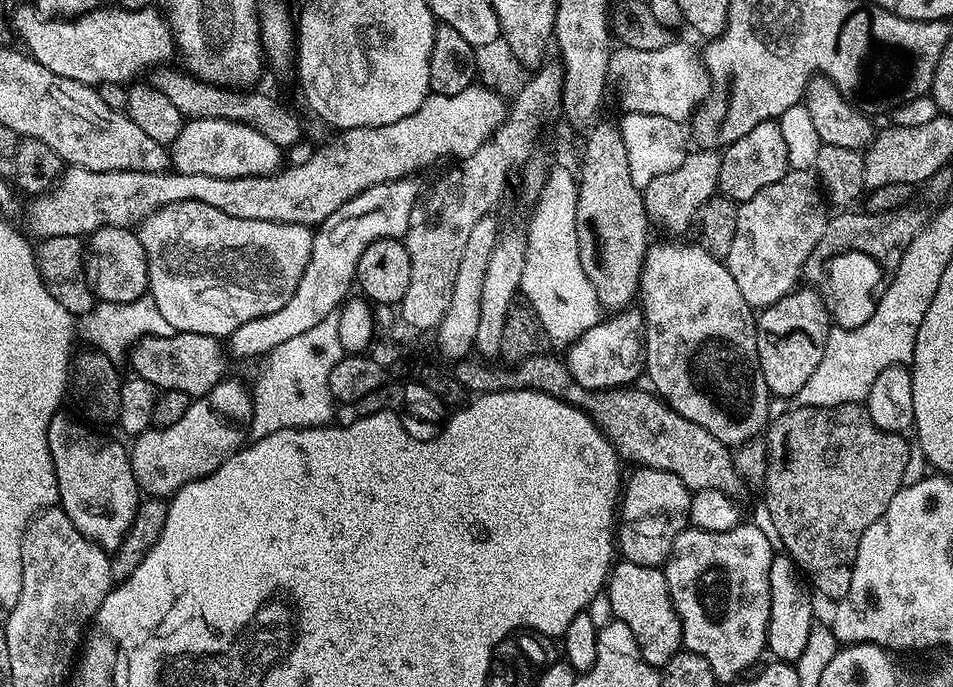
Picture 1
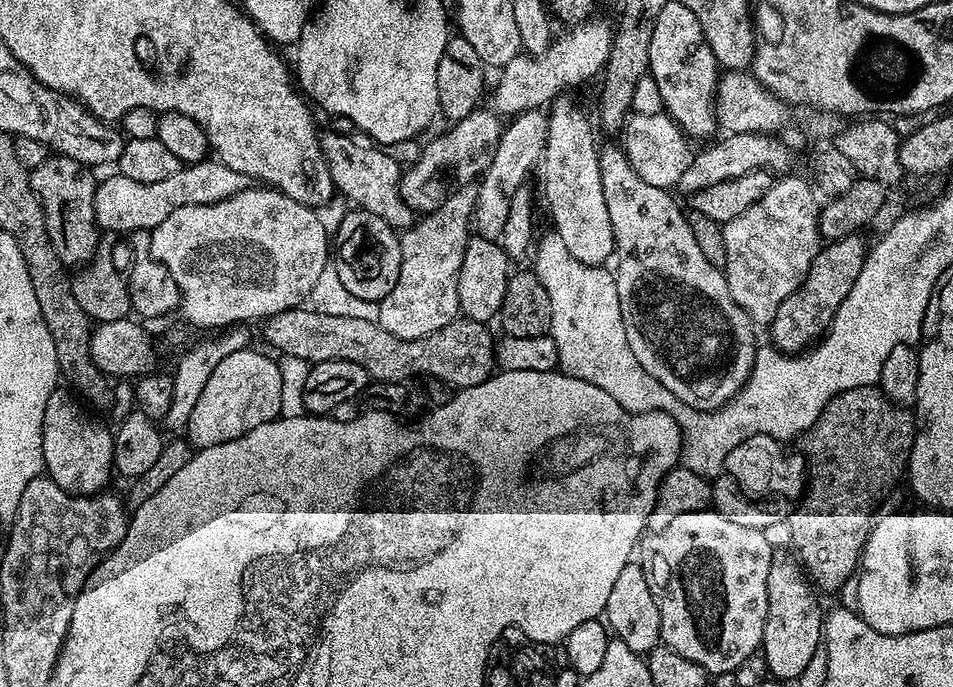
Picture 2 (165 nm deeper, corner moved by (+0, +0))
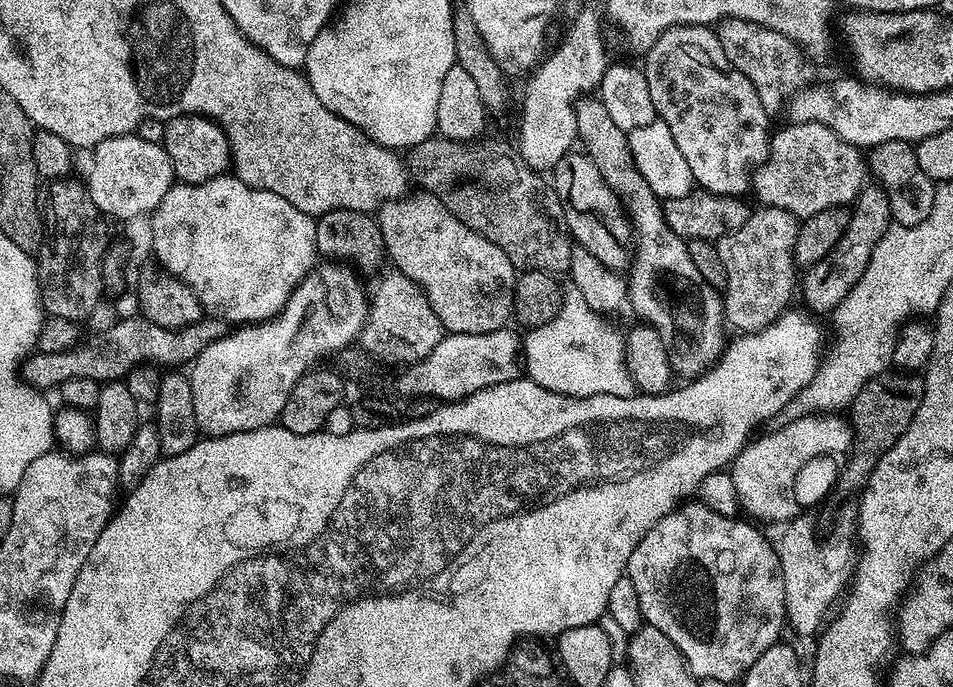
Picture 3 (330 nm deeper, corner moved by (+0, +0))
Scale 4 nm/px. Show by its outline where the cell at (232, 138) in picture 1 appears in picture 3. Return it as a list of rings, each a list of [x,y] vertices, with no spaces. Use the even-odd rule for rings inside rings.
[[[134,134],[111,136],[98,147],[91,149],[92,165],[88,168],[86,187],[94,206],[105,217],[132,220],[146,210],[154,209],[171,190],[174,183],[170,158],[163,144],[142,142]]]

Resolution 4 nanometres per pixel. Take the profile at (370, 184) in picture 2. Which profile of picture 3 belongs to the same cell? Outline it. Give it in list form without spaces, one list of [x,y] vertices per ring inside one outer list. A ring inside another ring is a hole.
[[[423,190],[389,199],[378,209],[378,223],[387,259],[426,294],[445,333],[490,334],[513,319],[518,270],[482,234],[470,230],[438,198]]]

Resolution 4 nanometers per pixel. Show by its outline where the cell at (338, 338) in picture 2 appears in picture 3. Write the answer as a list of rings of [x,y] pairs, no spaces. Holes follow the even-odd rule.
[[[143,318],[120,320],[113,328],[105,330],[93,340],[85,339],[75,348],[58,353],[37,351],[22,366],[23,379],[38,390],[61,386],[71,379],[94,379],[99,382],[120,382],[141,366],[159,366],[164,370],[176,370],[191,365],[206,346],[227,336],[230,328],[223,320],[202,318],[190,326],[163,328]],[[88,340],[88,341],[87,341]],[[161,364],[161,365],[160,365]],[[164,367],[164,368],[163,368]]]

